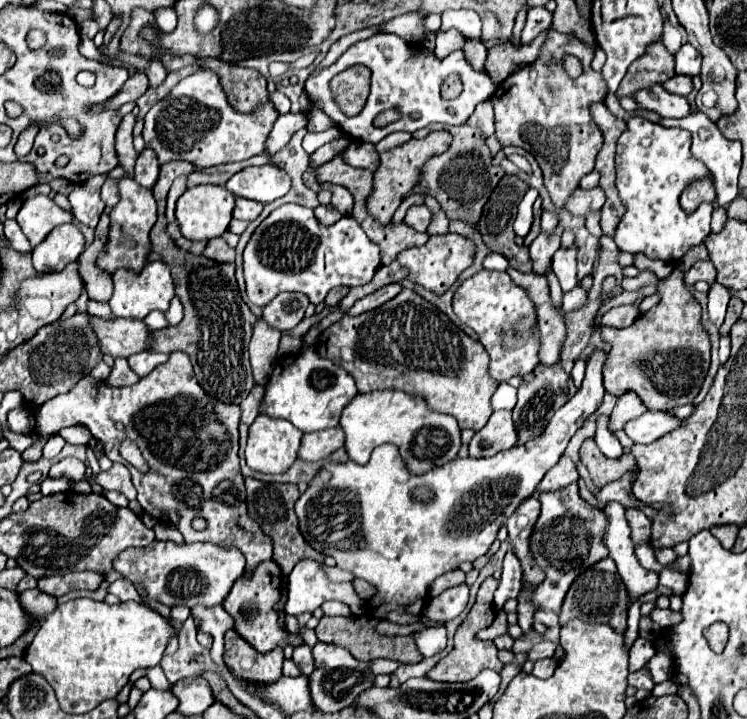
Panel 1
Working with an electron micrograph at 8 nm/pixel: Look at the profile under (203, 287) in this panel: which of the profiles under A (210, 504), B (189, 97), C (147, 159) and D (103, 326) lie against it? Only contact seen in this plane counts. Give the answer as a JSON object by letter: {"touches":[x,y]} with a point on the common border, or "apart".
{"A":{"touches":[199,383]},"B":{"touches":[180,160]},"C":{"touches":[157,177]},"D":{"touches":[151,340]}}

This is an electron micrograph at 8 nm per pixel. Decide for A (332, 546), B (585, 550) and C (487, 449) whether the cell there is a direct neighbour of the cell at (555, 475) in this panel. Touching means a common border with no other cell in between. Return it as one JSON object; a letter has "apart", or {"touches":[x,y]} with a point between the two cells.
{"A":{"touches":[546,472]},"B":{"touches":[557,489]},"C":"apart"}

